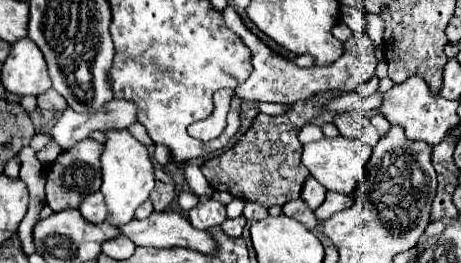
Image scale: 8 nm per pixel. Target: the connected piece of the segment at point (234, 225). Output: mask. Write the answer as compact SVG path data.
M238 216L238 218L228 218L222 222L222 230L236 238L236 236L242 236L242 230L244 230L244 224L246 224L246 218L244 216Z

